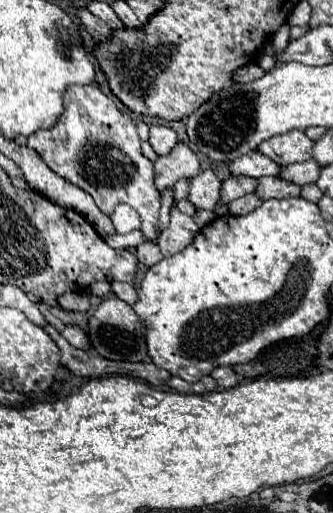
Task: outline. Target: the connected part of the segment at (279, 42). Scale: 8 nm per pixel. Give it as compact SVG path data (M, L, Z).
M283 23L279 31L273 35L273 45L281 51L287 47L287 43L289 43L289 23Z

